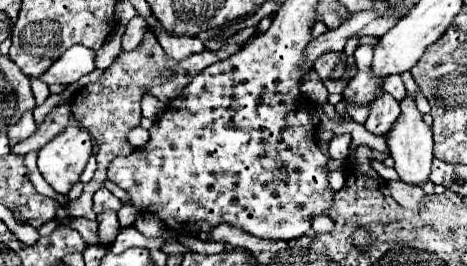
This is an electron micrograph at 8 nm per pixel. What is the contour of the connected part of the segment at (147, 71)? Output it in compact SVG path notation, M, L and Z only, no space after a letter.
M151 29L145 31L143 41L139 43L137 49L129 51L129 53L121 53L115 63L103 71L103 75L95 81L95 83L87 83L83 89L79 89L73 95L73 103L71 103L71 113L77 119L77 123L91 133L91 137L97 141L97 171L93 175L93 179L85 185L83 195L77 201L69 201L69 213L73 217L85 217L85 219L95 219L93 213L93 193L97 189L103 187L103 181L107 179L107 167L109 163L119 157L119 155L129 155L133 151L133 147L127 141L127 131L137 127L141 121L141 97L145 93L169 101L169 99L177 99L183 91L183 87L205 67L223 61L231 55L235 55L239 51L237 45L227 43L217 51L209 51L205 49L203 53L195 53L183 61L173 61L165 57L165 51L161 49L161 45L157 43L155 35Z

